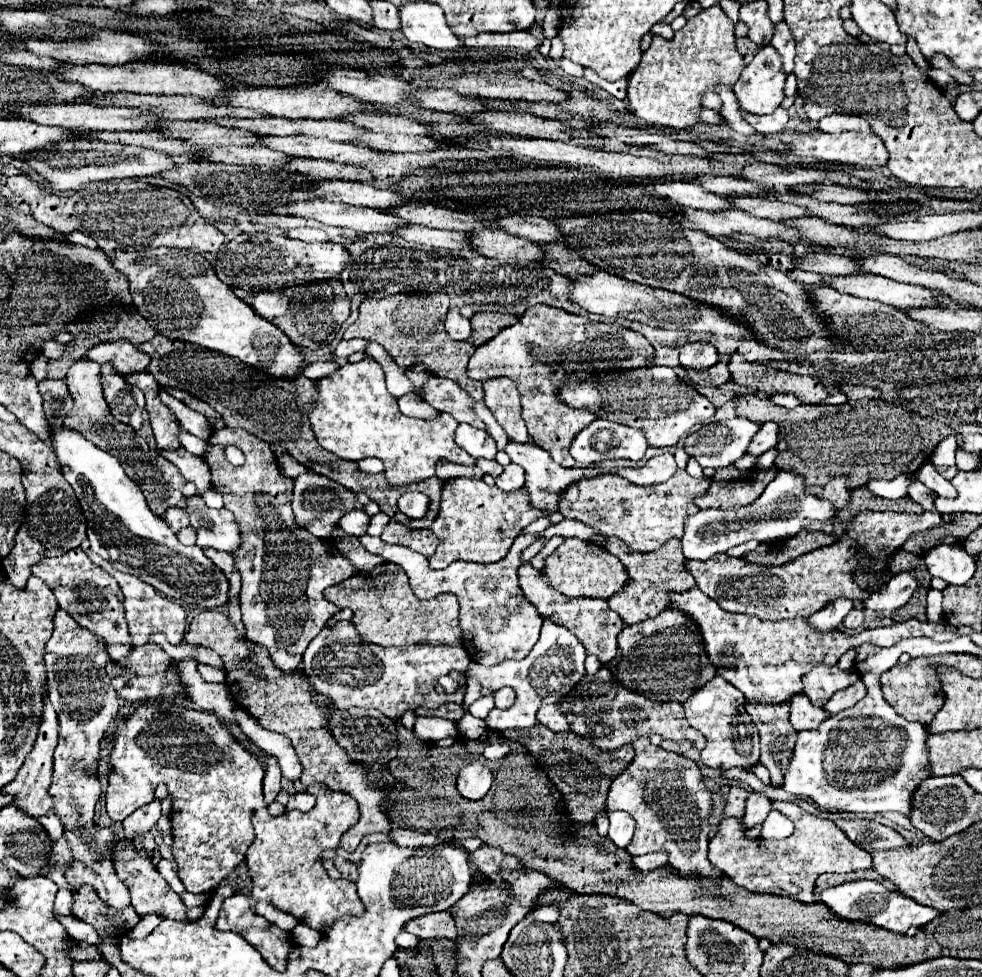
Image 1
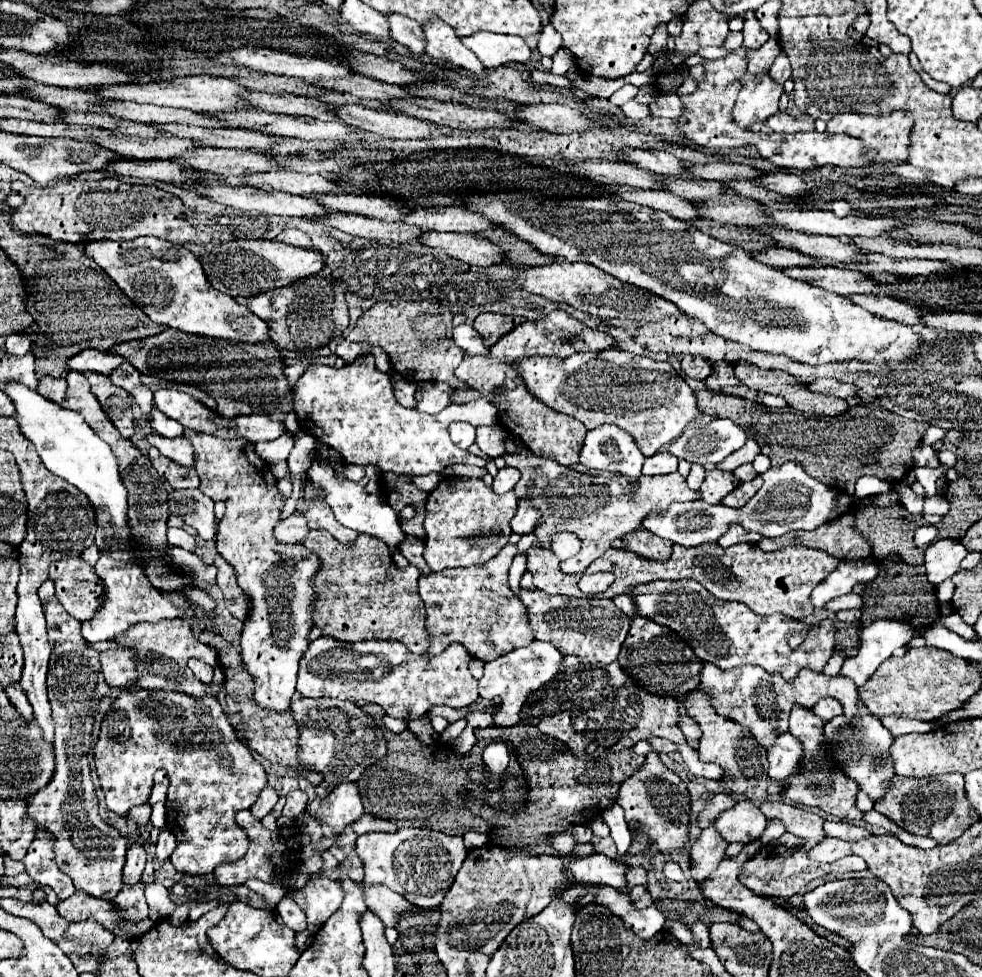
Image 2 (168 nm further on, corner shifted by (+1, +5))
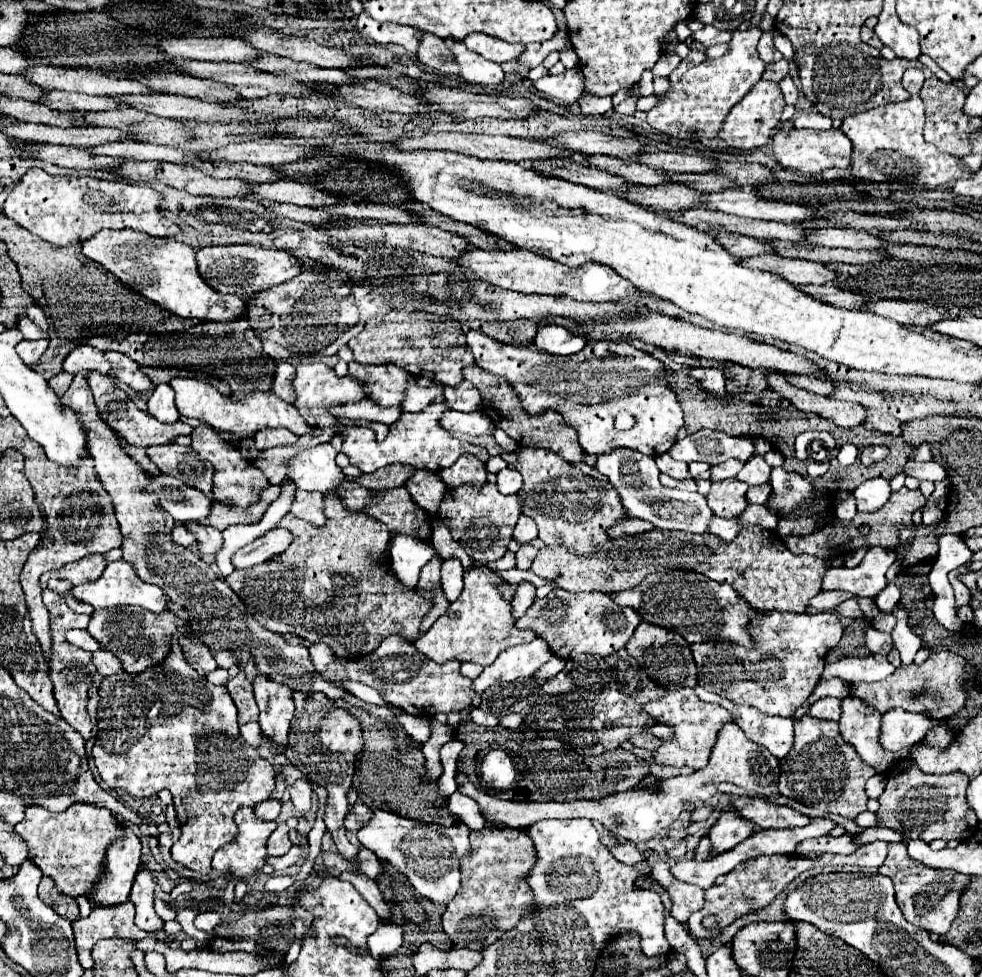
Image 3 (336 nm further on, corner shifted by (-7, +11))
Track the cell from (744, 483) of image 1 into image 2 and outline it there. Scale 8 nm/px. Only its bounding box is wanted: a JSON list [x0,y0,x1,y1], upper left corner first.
[721,475,761,507]

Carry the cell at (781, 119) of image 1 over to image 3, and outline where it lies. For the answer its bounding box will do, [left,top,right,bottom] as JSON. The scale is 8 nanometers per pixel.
[793,113,833,131]

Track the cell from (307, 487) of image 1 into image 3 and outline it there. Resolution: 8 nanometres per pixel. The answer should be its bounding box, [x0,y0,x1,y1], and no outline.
[231,527,291,569]

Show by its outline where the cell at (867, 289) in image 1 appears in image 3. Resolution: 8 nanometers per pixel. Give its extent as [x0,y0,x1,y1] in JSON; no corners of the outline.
[739,253,831,285]

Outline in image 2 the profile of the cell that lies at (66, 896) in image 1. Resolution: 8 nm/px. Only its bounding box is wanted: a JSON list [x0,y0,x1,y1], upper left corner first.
[23,829,75,901]

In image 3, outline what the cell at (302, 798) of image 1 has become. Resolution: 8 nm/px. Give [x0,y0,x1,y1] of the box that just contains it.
[289,779,311,813]

